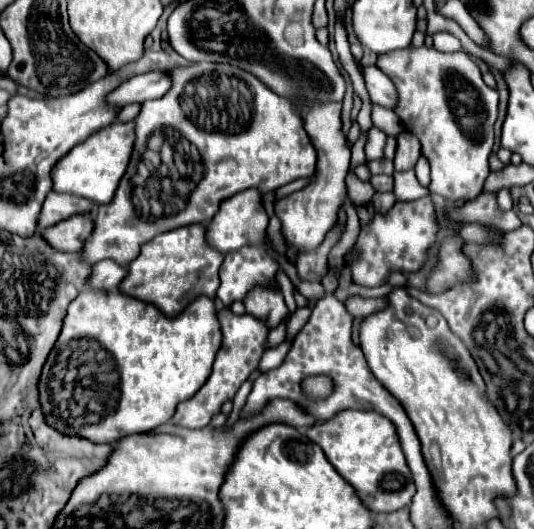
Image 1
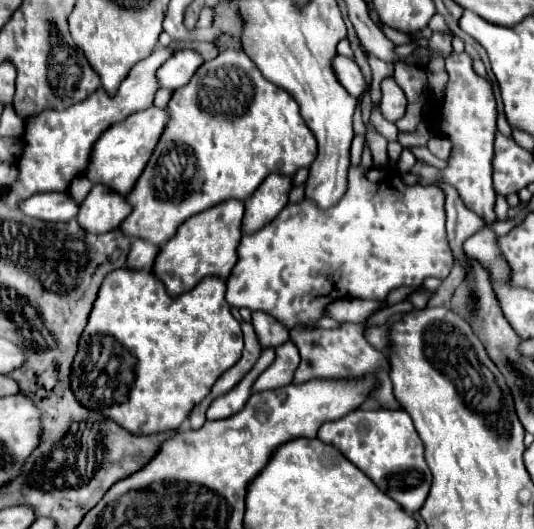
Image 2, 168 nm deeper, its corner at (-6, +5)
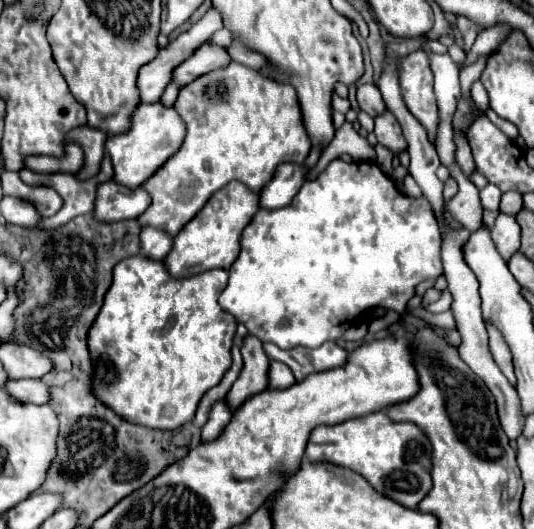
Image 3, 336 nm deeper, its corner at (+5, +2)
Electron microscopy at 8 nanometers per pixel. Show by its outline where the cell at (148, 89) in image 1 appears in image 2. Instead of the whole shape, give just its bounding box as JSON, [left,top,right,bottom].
[156,49,202,91]

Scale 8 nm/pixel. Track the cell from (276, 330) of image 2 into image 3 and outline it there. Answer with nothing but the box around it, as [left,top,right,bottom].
[225,336,269,414]

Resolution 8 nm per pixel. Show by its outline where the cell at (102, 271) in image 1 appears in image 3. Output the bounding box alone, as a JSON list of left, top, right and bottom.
[141,228,173,260]

